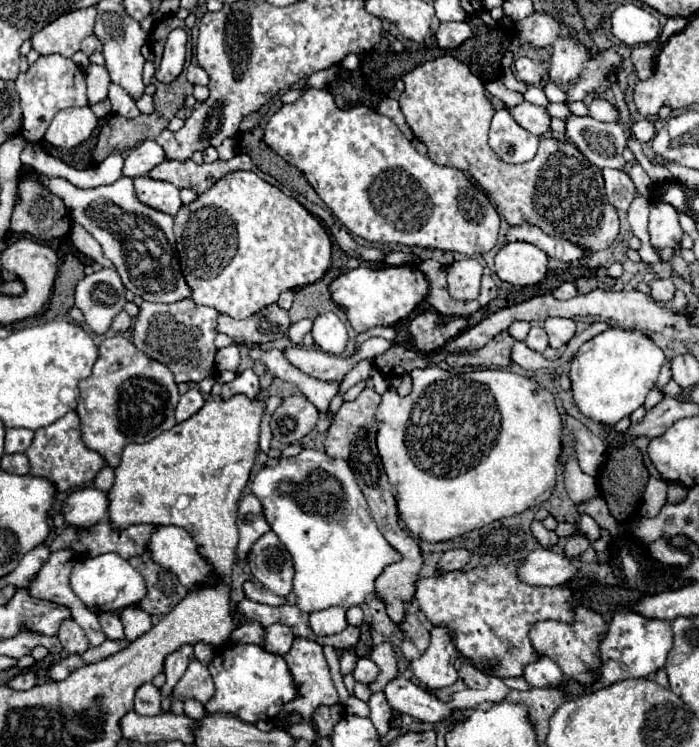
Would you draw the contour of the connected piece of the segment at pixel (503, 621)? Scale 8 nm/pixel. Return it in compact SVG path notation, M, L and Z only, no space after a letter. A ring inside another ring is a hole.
M511 562L507 566L489 566L489 568L473 568L469 572L447 572L433 578L417 580L413 600L419 604L421 612L427 616L431 624L451 624L451 630L455 632L455 646L463 656L467 656L475 668L479 668L485 674L491 676L521 676L523 664L529 664L535 660L537 650L533 648L529 640L529 630L533 622L539 620L571 620L571 608L575 608L573 592L567 588L535 588L529 584L523 584L515 576L515 568L519 562Z

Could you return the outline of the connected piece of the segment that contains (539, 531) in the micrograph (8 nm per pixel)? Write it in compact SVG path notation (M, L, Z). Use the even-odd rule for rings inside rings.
M533 522L533 526L531 526L531 532L533 532L533 536L541 542L541 546L543 548L551 548L551 546L555 546L557 544L557 534L555 532L549 532L549 530L545 530L543 528L543 524L541 522Z

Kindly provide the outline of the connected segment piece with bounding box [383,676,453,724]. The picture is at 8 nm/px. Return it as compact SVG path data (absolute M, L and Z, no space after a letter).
M397 676L395 680L387 682L383 694L395 712L409 714L423 722L435 724L453 714L447 704L439 702L433 694L415 684L409 676Z

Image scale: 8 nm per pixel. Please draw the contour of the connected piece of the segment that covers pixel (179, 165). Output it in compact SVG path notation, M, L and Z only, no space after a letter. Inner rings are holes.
M237 154L231 160L217 160L213 164L195 164L193 160L185 160L185 162L165 160L163 164L159 164L159 168L153 168L149 176L155 180L171 182L177 188L191 188L193 192L203 194L221 176L235 172L235 170L251 170L261 176L261 172L257 170L257 166L251 162L247 154Z

